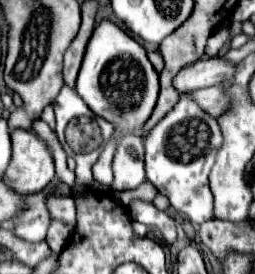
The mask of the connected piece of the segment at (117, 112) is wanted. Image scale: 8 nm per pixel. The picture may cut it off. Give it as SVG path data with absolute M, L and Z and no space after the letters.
M106 20L96 24L84 54L78 80L76 80L76 92L88 104L88 108L96 116L110 120L116 128L112 140L104 146L98 162L92 168L96 182L104 186L112 186L112 158L114 158L118 140L122 140L122 136L126 134L132 134L136 128L144 126L144 122L150 118L156 106L158 88L160 88L158 72L150 64L146 50L136 40L132 40L124 30L120 30L116 24Z

